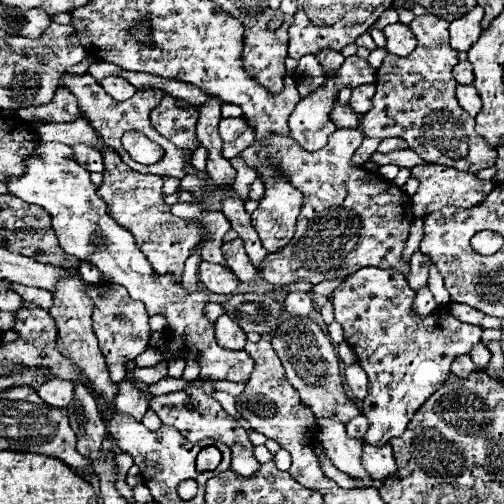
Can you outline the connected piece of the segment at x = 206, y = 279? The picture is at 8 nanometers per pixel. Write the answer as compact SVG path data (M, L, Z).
M202 261L200 263L200 269L198 269L198 279L202 281L202 285L212 291L212 293L222 293L222 295L232 295L236 291L236 287L240 285L238 277L222 267L222 265L214 265L214 263L206 263Z

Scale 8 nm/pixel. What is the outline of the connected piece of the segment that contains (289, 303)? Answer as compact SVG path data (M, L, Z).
M288 293L286 295L286 301L284 301L284 309L290 313L290 315L298 315L298 317L310 317L314 313L314 307L312 307L312 299L310 299L310 293Z

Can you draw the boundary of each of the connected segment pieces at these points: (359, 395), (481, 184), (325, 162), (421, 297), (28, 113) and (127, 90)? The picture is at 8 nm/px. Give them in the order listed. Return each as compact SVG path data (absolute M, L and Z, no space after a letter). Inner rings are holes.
M358 365L346 367L346 383L352 389L356 401L364 401L368 394L368 379L364 369Z
M416 165L416 167L412 167L412 175L420 181L418 193L412 197L412 213L416 217L424 217L446 205L472 209L472 207L484 203L484 197L488 197L488 193L496 187L494 181L478 179L476 173L464 173L458 169L448 169L444 165Z
M336 129L326 147L308 153L290 137L270 135L266 143L250 145L240 153L252 169L266 163L276 165L304 195L304 209L298 215L294 239L278 253L266 255L262 263L262 277L272 285L340 279L368 265L380 269L392 267L404 275L410 273L410 265L400 257L412 223L410 201L406 201L396 185L350 163L362 139L360 129ZM390 205L402 207L402 215L392 219Z
M422 287L418 293L416 293L416 299L412 303L412 313L418 317L418 319L424 319L428 317L428 313L434 313L438 309L432 293L428 287Z
M58 87L56 97L48 105L34 105L34 107L20 109L18 115L24 121L44 119L48 123L70 123L70 121L76 121L80 117L80 111L76 105L76 97L70 93L70 89Z
M106 77L106 79L100 81L100 85L110 97L120 99L120 101L128 99L128 97L132 97L136 93L136 87L130 85L128 81L124 81L122 77Z

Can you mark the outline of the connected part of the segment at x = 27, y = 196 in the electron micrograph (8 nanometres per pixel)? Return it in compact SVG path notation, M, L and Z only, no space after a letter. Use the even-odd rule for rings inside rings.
M40 143L36 153L26 161L26 173L22 177L18 177L18 179L10 179L8 181L8 189L10 189L12 195L18 195L22 201L36 203L36 205L44 207L50 213L52 227L56 231L60 247L66 253L78 257L80 261L94 263L104 273L106 281L126 287L130 297L142 301L150 315L154 315L156 311L162 311L166 315L168 331L170 331L168 345L170 345L172 357L196 359L200 363L200 375L202 377L226 379L226 381L242 381L242 383L248 381L248 377L250 377L250 373L254 369L254 361L244 351L228 351L228 349L218 347L218 343L214 341L214 323L210 323L202 315L202 307L208 303L206 291L198 289L194 293L188 293L180 283L174 281L174 277L146 277L146 273L152 273L152 267L150 267L148 259L134 245L134 237L128 233L128 229L116 225L116 221L106 213L108 205L104 205L104 201L96 195L96 185L90 181L90 173L72 159L72 149L68 145L64 145L64 143Z

